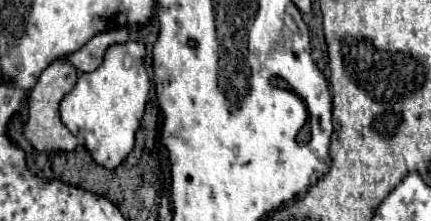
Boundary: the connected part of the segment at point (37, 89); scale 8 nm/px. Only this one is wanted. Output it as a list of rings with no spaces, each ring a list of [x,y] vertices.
[[[65,57],[53,61],[41,73],[37,85],[29,93],[29,121],[25,125],[25,137],[31,141],[31,145],[35,149],[39,149],[39,151],[73,151],[75,149],[77,139],[61,123],[61,115],[59,115],[59,103],[75,87],[75,83],[77,83],[77,69]]]

